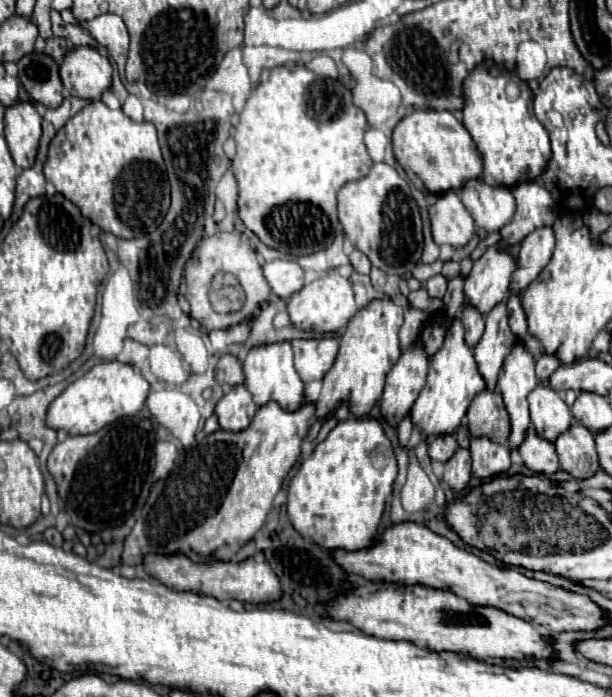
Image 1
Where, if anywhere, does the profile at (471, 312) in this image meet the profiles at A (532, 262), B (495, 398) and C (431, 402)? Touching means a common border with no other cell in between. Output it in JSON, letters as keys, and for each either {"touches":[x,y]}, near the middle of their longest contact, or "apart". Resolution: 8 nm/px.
{"A":"apart","B":"apart","C":{"touches":[464,333]}}

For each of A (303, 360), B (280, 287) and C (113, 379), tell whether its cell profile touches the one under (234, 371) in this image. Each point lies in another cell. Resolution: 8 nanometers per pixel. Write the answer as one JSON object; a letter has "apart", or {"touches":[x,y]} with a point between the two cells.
{"A":"apart","B":"apart","C":"apart"}

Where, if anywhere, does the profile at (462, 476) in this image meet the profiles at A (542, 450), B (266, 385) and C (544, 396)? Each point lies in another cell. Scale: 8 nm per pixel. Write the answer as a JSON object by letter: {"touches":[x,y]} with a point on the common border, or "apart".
{"A":"apart","B":"apart","C":"apart"}

